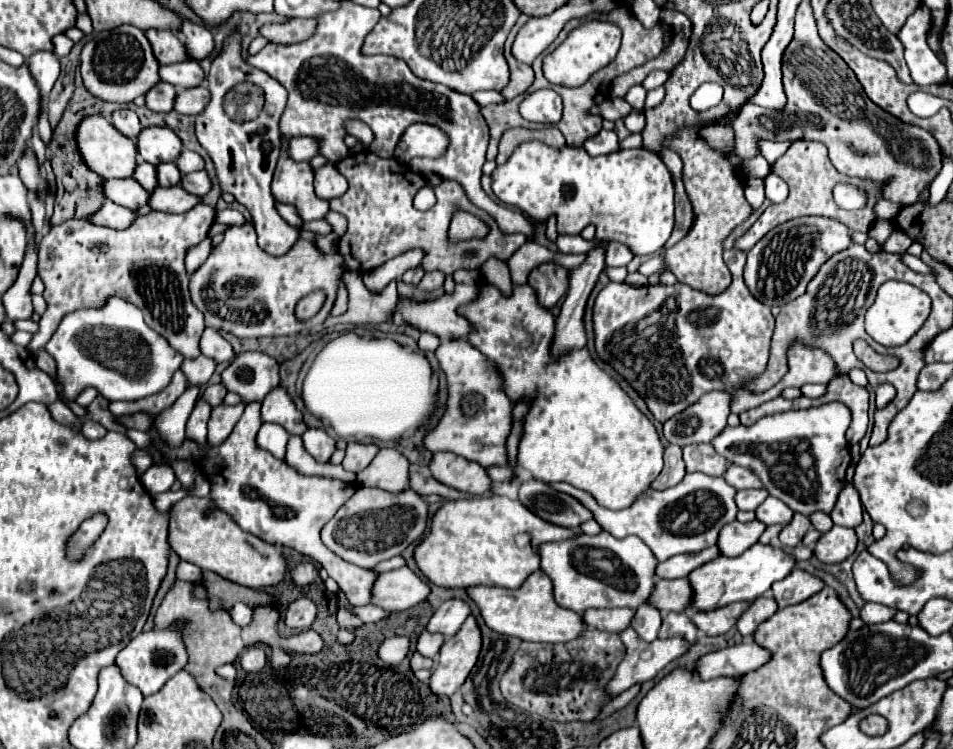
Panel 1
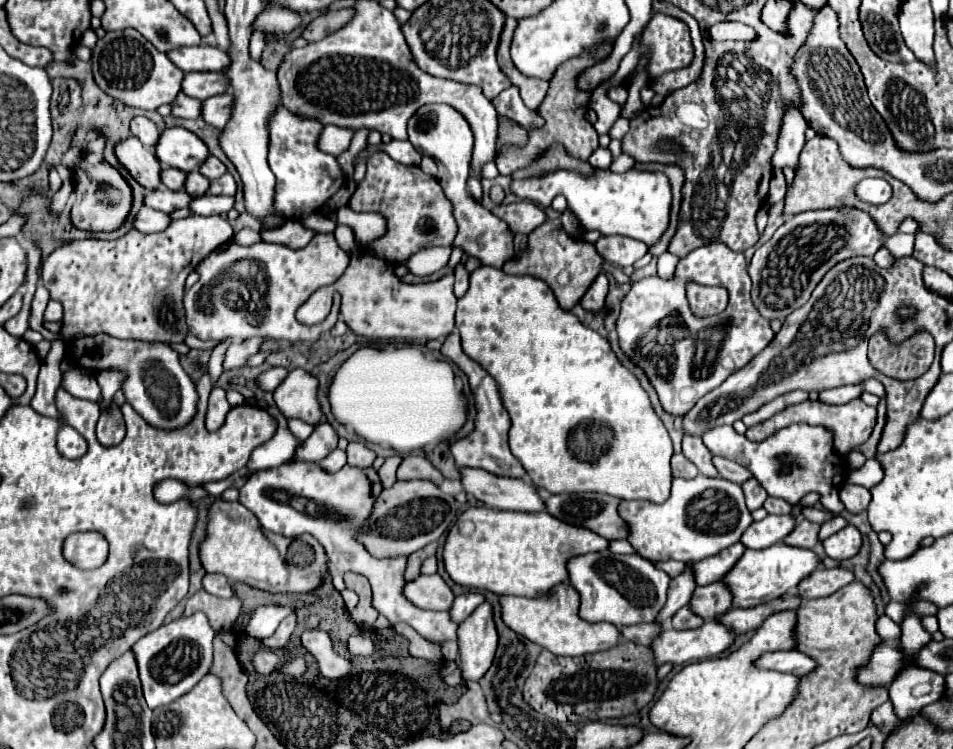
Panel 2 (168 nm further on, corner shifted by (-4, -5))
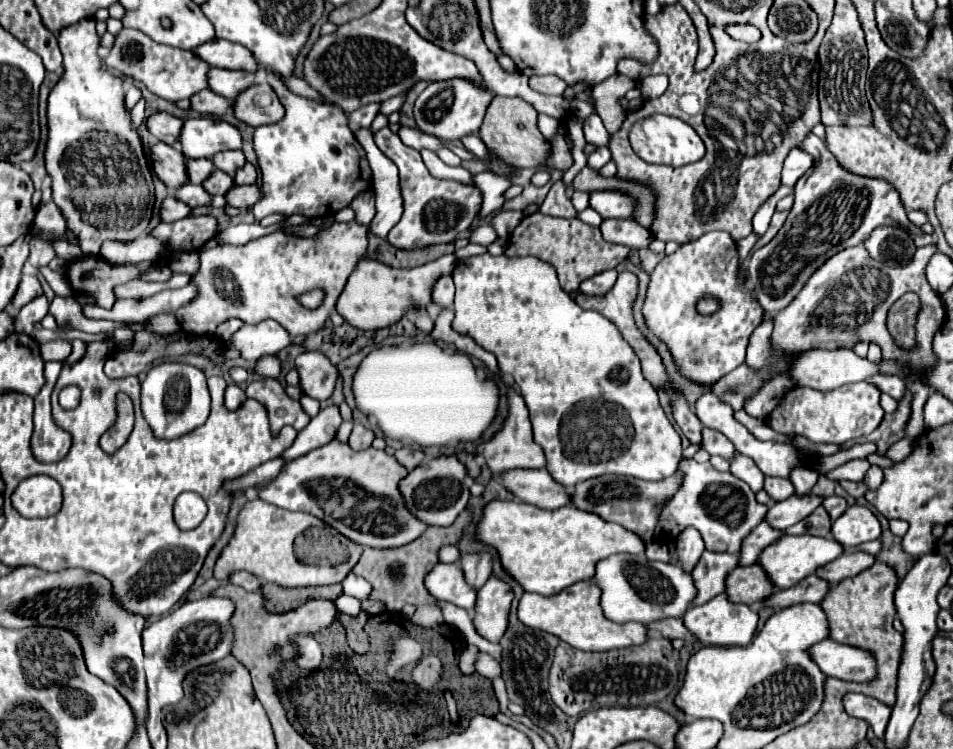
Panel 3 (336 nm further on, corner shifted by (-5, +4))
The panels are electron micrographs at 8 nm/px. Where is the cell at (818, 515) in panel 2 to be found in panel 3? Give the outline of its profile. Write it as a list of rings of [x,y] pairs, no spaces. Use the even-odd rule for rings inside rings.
[[[794,466],[790,472],[790,482],[794,484],[798,496],[808,494],[810,488],[816,484],[816,480],[818,480],[818,472],[810,470],[806,466]]]

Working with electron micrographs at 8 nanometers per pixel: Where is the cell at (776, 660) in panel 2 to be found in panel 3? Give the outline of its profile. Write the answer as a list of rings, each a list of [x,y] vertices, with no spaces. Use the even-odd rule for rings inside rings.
[[[824,640],[812,646],[812,660],[832,678],[866,684],[876,678],[876,656],[870,650]]]

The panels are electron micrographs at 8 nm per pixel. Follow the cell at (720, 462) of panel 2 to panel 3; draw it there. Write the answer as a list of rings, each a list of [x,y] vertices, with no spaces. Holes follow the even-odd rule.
[[[702,428],[702,446],[704,450],[708,450],[710,454],[718,454],[722,458],[728,458],[732,460],[732,454],[734,454],[734,446],[732,442],[720,434],[718,430],[710,430],[710,428]]]

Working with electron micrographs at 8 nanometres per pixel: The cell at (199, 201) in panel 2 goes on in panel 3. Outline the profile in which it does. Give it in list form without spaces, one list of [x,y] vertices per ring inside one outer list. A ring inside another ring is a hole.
[[[252,184],[252,186],[234,186],[226,194],[226,200],[234,208],[252,208],[262,196],[264,194],[262,194],[260,186],[258,184]]]

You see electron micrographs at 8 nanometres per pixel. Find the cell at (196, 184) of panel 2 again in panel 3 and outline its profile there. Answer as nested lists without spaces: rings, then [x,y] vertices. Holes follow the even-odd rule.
[[[216,168],[216,170],[212,172],[212,178],[208,178],[202,186],[204,186],[204,190],[208,190],[212,196],[216,196],[216,194],[226,196],[226,192],[234,186],[234,178]]]

